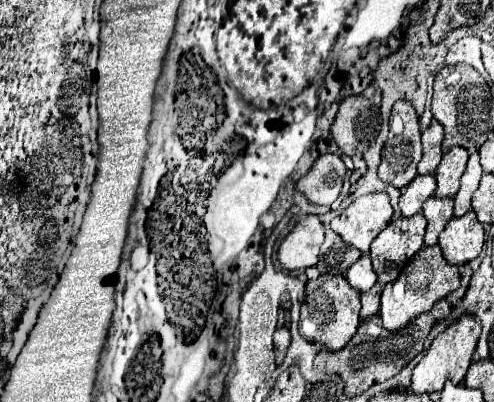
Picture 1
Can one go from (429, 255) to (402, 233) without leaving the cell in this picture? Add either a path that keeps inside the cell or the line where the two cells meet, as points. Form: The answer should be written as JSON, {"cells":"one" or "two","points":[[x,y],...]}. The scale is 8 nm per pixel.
{"cells":"two","points":[[383,287],[396,280],[400,275],[401,269],[408,263],[408,260],[412,259],[412,256],[415,256],[416,252],[419,252],[425,245]]}

